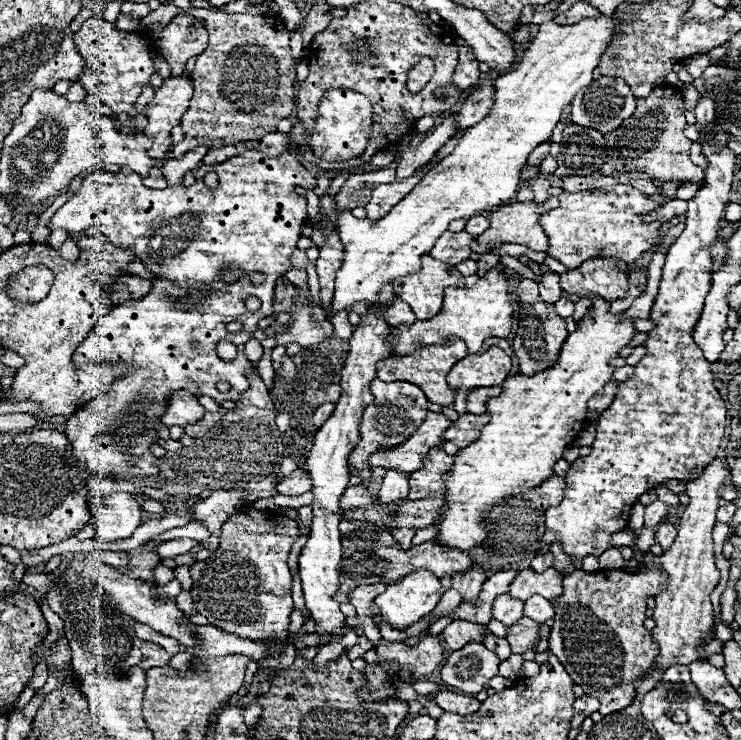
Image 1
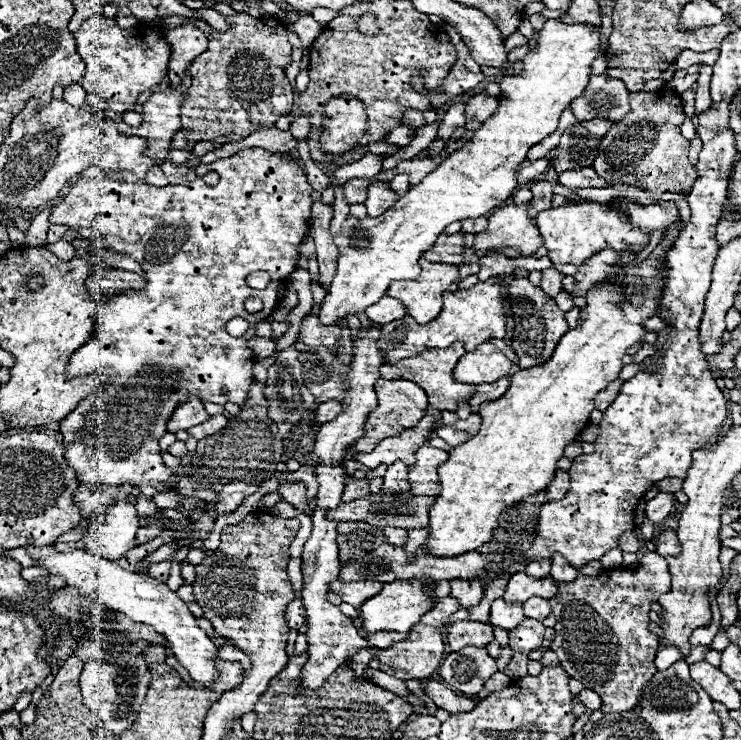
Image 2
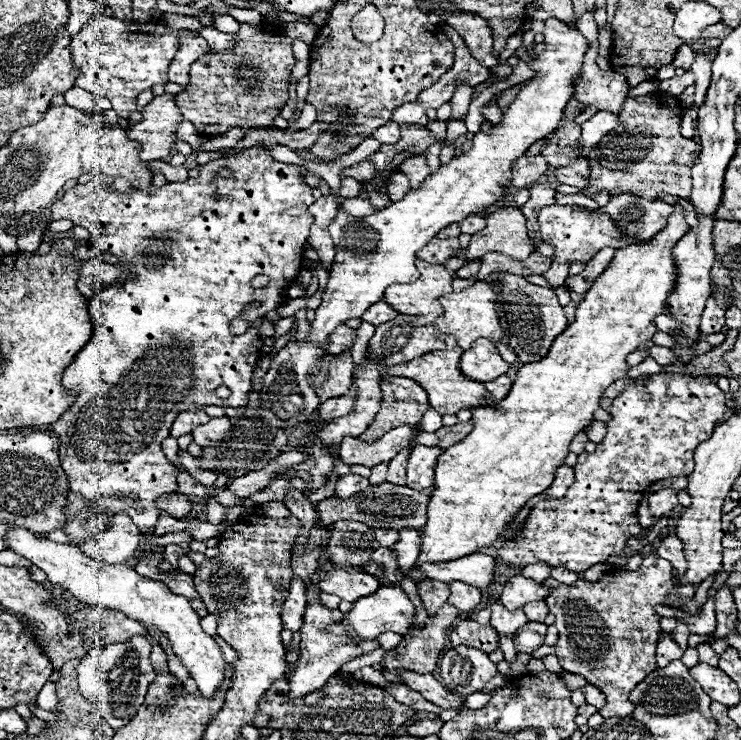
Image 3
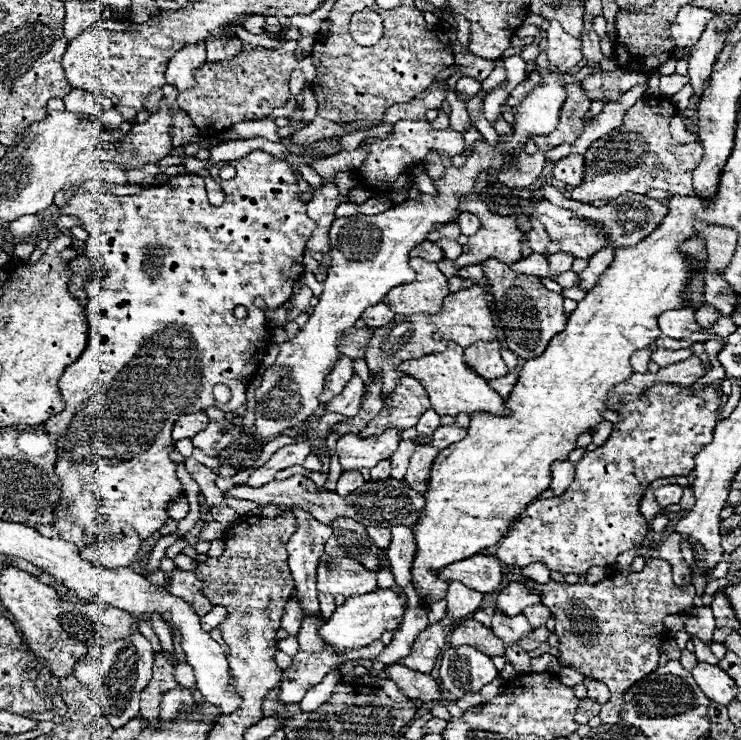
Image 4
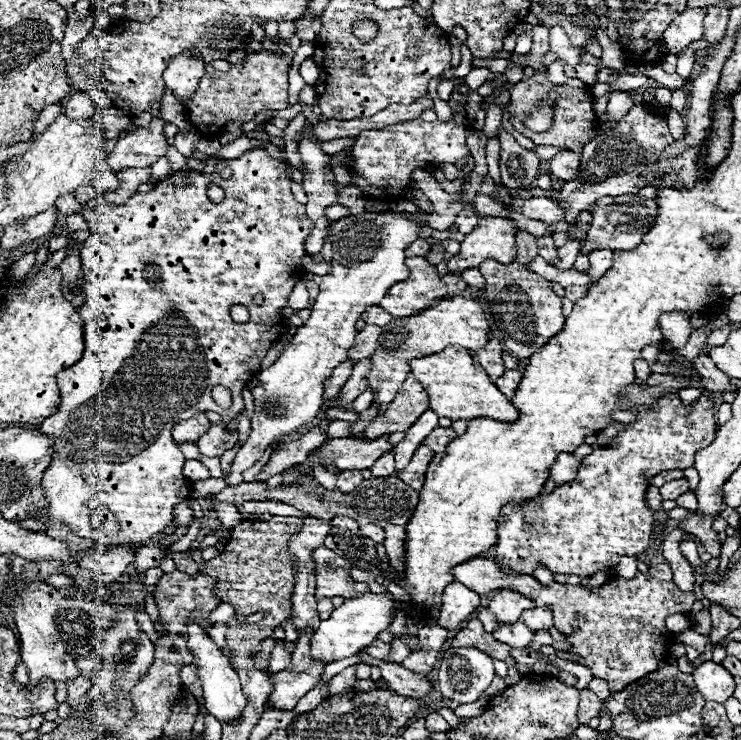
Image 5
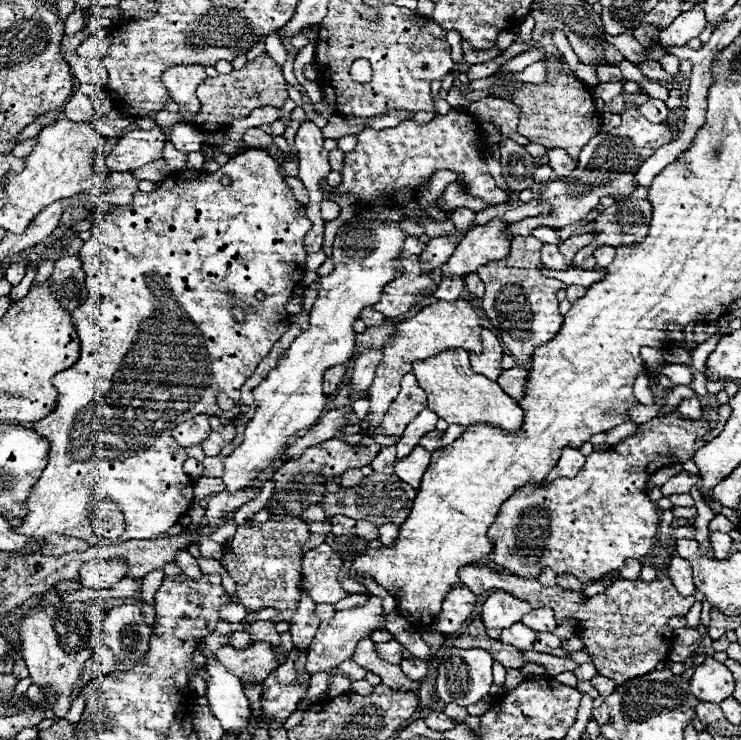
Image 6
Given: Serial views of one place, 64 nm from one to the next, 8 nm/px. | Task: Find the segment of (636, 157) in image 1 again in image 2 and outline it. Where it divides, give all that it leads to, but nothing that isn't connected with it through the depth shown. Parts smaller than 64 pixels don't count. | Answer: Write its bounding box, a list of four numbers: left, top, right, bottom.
[594,88,698,194]

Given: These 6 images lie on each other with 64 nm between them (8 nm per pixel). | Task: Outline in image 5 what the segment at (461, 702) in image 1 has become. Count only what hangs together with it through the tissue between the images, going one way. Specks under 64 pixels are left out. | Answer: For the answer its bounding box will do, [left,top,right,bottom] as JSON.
[358,654,432,698]

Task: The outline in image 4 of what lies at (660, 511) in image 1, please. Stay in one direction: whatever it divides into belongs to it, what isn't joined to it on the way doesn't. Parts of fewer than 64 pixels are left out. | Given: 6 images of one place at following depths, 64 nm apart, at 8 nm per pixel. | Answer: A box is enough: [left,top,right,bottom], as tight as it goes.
[654,484,682,508]

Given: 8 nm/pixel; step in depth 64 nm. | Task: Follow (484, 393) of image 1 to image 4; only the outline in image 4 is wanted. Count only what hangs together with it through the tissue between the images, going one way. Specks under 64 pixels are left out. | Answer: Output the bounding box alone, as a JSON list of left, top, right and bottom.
[488,374,516,398]

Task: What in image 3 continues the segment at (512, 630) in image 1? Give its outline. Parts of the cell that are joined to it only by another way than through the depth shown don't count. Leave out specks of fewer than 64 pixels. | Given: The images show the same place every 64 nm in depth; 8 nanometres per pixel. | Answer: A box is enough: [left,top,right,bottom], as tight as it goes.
[514,624,546,652]

